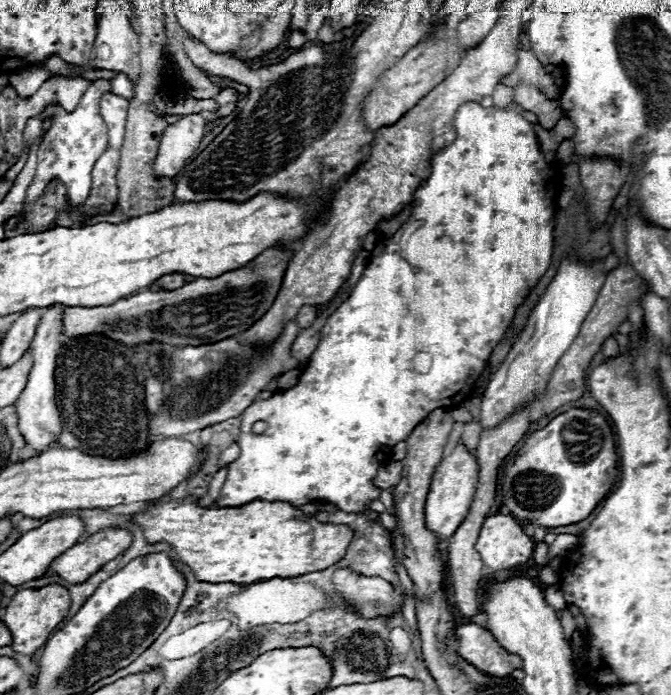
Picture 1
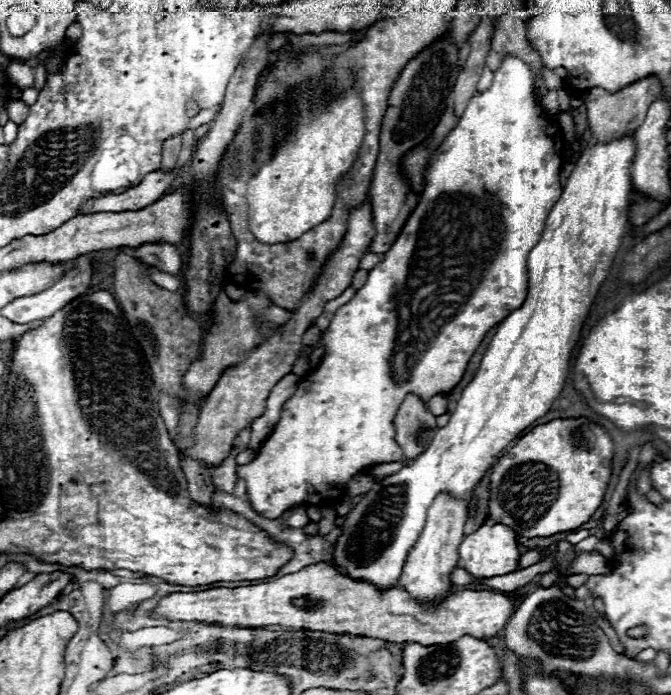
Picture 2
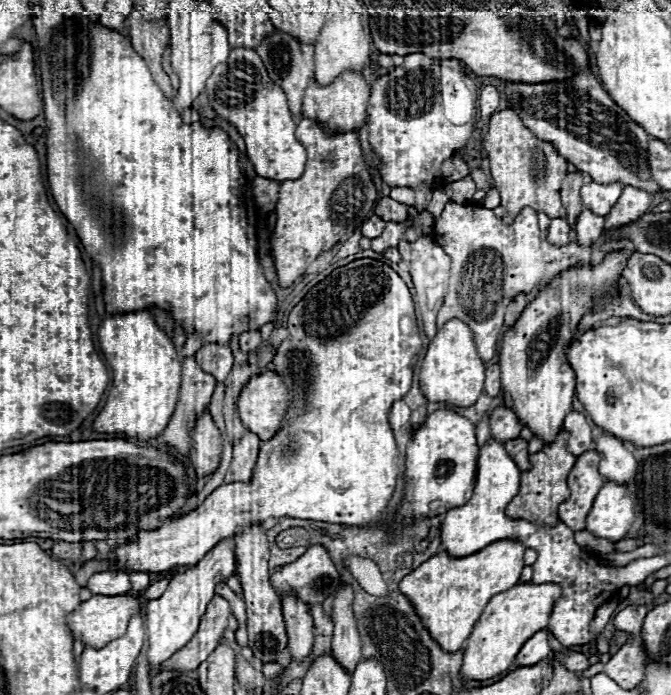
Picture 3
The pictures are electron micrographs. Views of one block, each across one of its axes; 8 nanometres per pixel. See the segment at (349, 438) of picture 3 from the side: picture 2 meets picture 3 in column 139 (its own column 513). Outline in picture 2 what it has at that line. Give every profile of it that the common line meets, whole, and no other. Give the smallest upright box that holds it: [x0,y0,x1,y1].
[458,524,522,578]

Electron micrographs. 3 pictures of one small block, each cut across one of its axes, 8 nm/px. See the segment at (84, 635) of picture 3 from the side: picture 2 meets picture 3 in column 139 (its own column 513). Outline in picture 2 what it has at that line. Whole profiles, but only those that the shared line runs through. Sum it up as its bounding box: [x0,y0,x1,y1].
[150,562,516,644]

